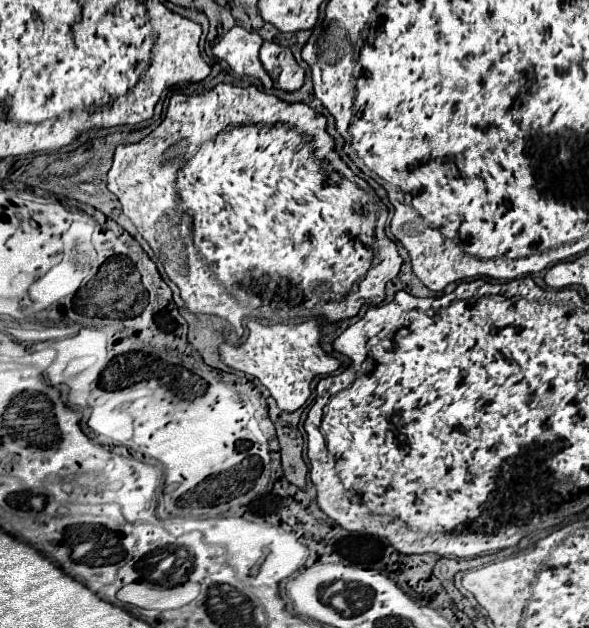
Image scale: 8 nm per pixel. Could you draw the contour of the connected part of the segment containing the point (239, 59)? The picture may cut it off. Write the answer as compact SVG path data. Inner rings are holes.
M243 27L229 29L217 45L213 45L211 53L217 59L223 59L229 63L229 67L237 75L249 75L263 83L265 89L273 87L273 81L265 73L261 61L259 61L259 47L263 39L257 33L251 33Z

